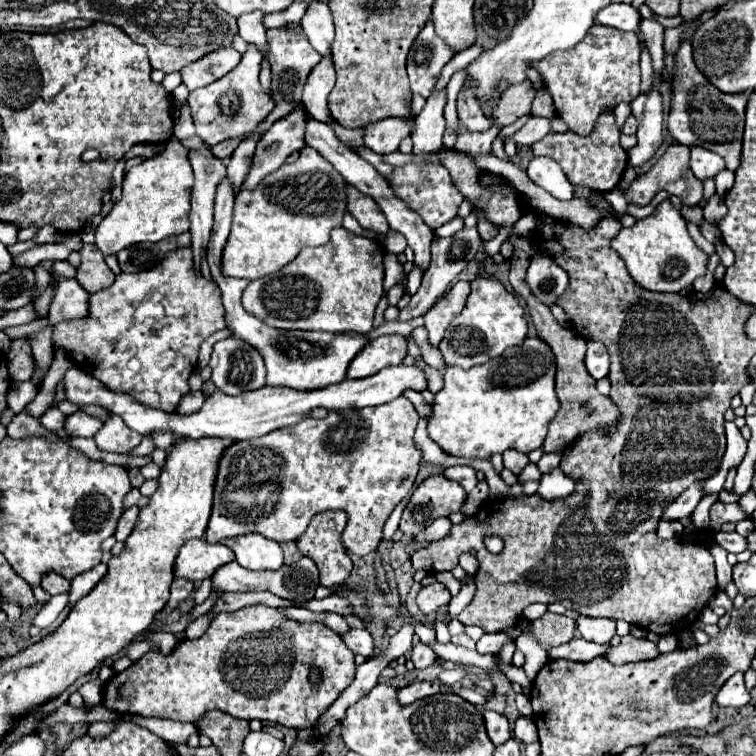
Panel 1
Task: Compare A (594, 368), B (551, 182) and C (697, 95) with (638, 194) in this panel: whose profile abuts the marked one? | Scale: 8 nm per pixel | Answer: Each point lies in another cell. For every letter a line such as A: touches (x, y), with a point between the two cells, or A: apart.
A: apart
B: apart
C: touches (682, 144)

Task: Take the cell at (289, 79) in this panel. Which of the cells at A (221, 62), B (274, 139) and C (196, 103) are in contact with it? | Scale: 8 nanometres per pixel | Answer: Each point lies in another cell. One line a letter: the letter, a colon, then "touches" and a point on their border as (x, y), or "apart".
A: apart
B: touches (279, 120)
C: touches (267, 114)

